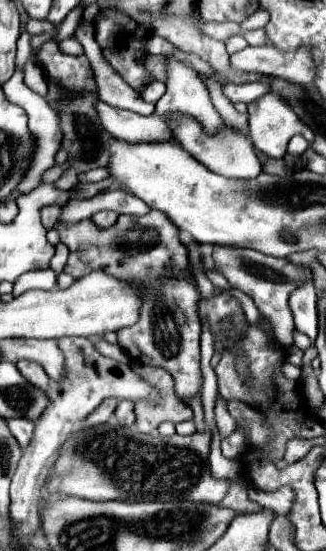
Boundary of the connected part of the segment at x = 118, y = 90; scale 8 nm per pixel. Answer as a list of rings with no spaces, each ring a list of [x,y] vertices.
[[[83,19],[79,23],[79,27],[75,29],[75,37],[77,41],[83,45],[85,55],[91,61],[91,67],[95,71],[95,79],[97,79],[97,87],[99,87],[99,99],[109,103],[111,107],[117,109],[131,109],[133,113],[141,113],[141,115],[149,115],[153,113],[155,105],[153,103],[145,103],[141,99],[141,95],[137,91],[133,91],[115,71],[113,67],[103,59],[99,45],[93,39],[93,23]]]

